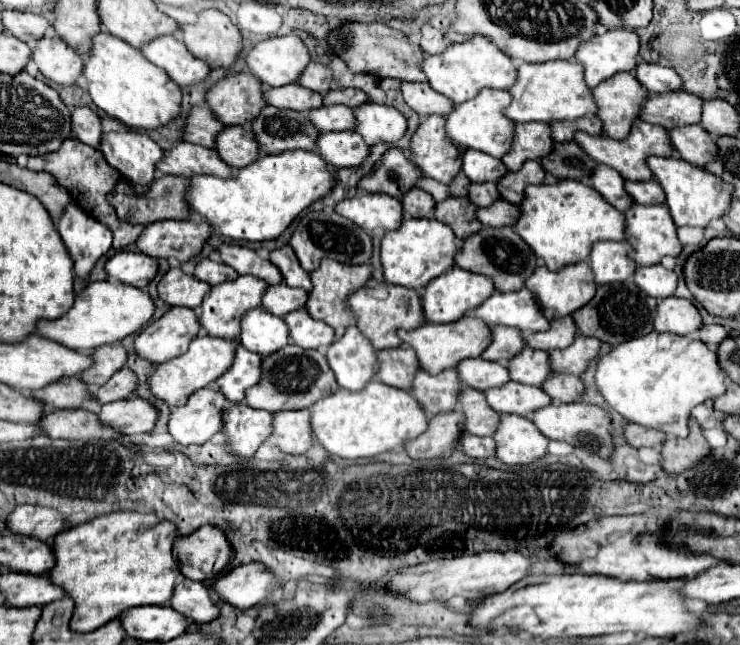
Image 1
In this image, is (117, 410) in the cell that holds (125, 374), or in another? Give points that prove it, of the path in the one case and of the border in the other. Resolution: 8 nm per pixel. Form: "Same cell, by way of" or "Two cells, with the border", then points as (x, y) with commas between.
Two cells, with the border (99, 406), (105, 405), (106, 403), (111, 403), (112, 401), (119, 401), (122, 399), (129, 399), (135, 397)

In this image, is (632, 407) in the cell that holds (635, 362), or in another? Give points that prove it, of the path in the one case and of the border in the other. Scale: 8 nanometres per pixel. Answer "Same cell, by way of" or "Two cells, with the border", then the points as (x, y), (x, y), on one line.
Same cell, by way of (631, 383)

